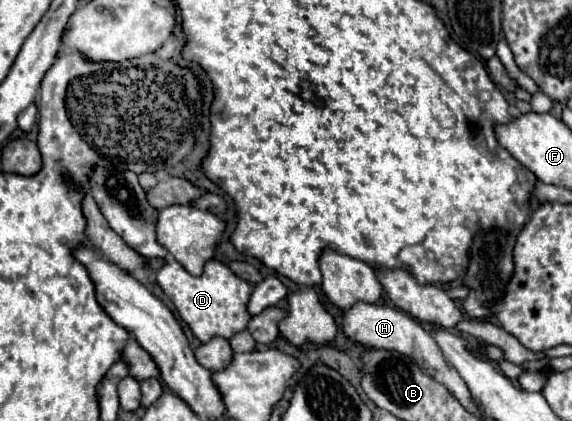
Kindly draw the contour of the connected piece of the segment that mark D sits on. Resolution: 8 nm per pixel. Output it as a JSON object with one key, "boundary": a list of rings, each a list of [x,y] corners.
{"boundary":[[[169,255],[165,257],[165,267],[157,271],[157,283],[165,291],[165,295],[173,301],[183,321],[189,323],[193,335],[201,343],[207,343],[213,337],[231,339],[237,331],[245,331],[247,323],[251,321],[247,303],[249,295],[253,293],[253,285],[237,277],[225,263],[217,259],[211,259],[205,265],[201,277],[193,277],[189,275],[189,271],[185,271],[185,267],[181,267],[181,263],[177,263],[177,259]]]}

